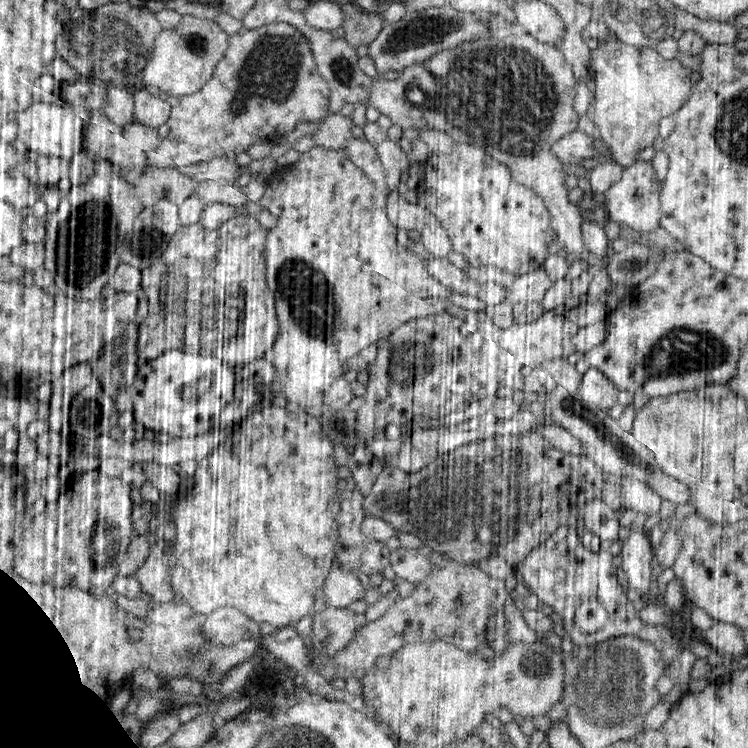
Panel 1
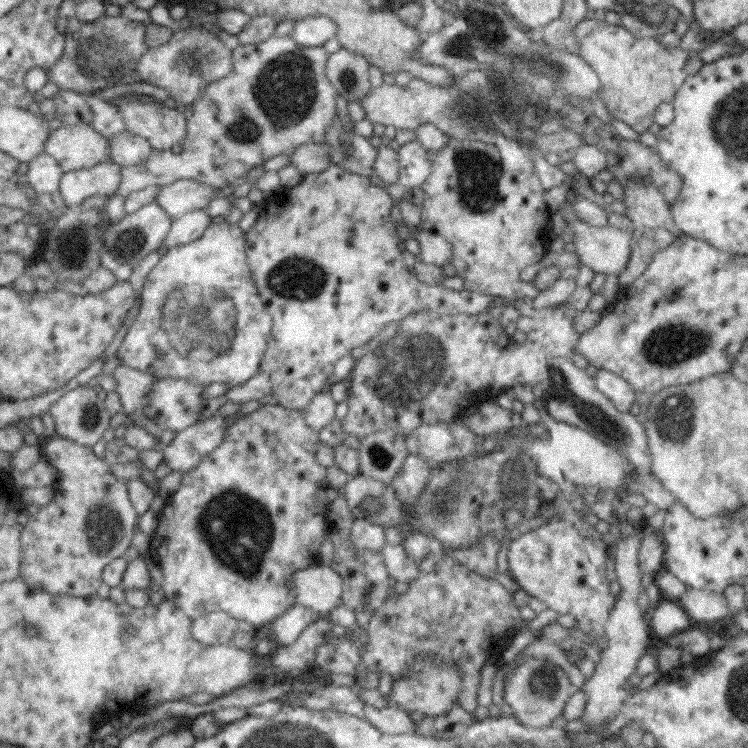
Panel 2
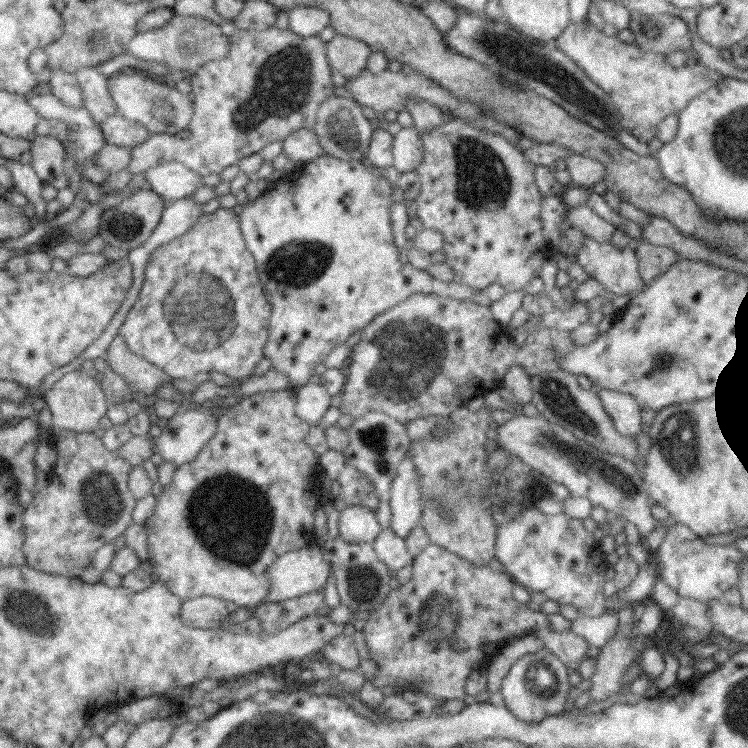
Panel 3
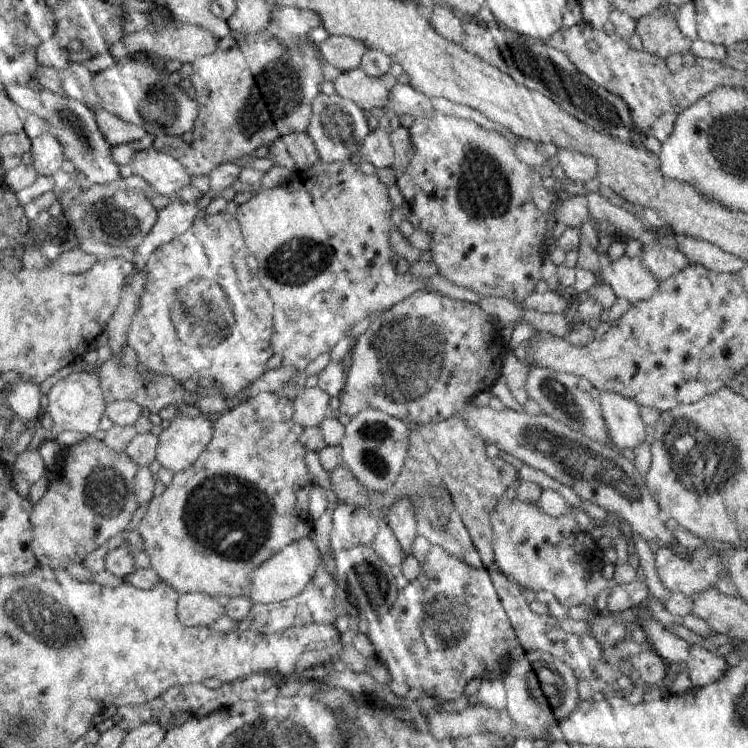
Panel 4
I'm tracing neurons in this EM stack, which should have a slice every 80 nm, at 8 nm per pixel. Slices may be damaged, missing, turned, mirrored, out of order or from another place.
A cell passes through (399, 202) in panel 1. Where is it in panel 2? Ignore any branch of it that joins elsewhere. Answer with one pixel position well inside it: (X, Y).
(435, 250)

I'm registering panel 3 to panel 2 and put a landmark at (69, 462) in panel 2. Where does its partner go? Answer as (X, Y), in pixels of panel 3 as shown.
(65, 446)

